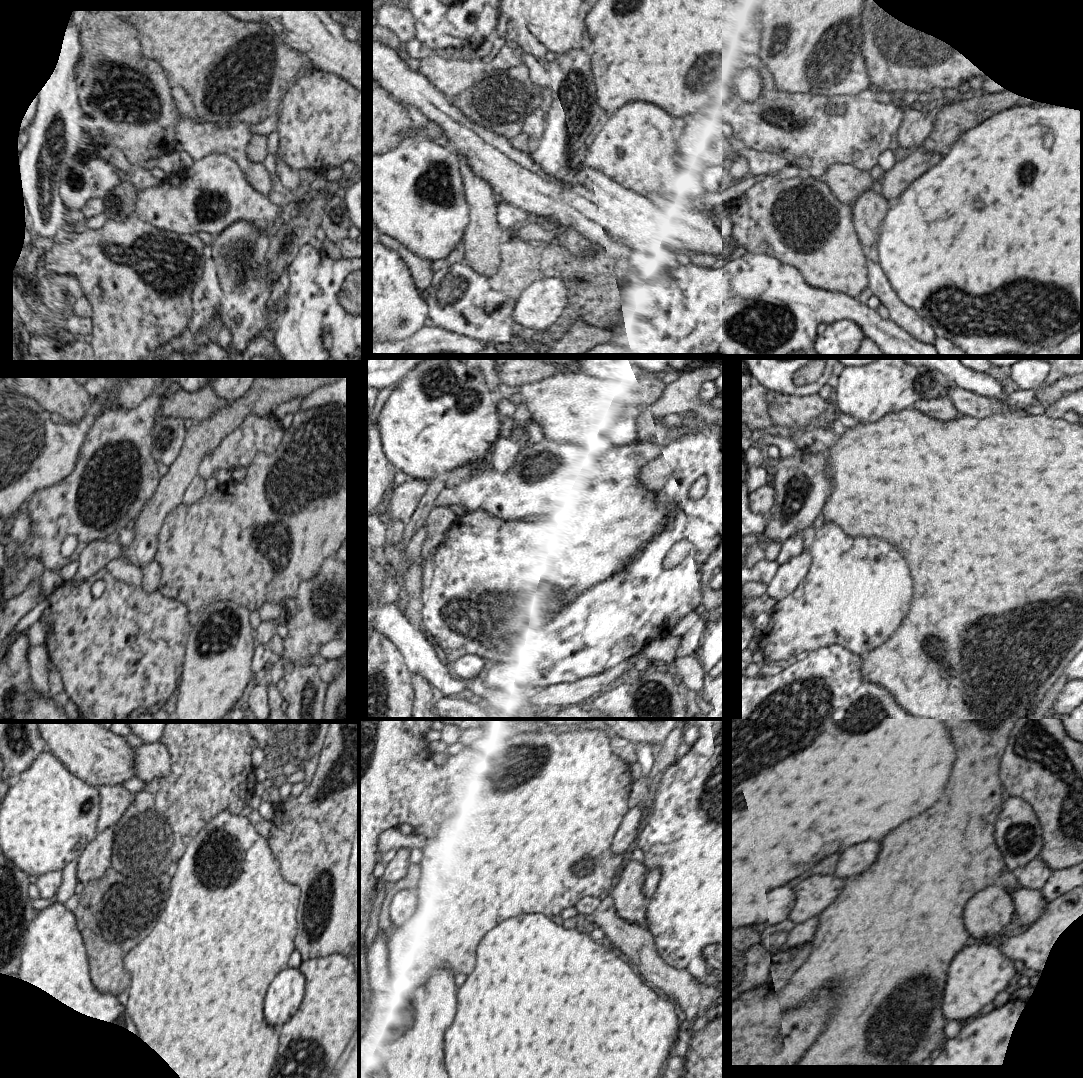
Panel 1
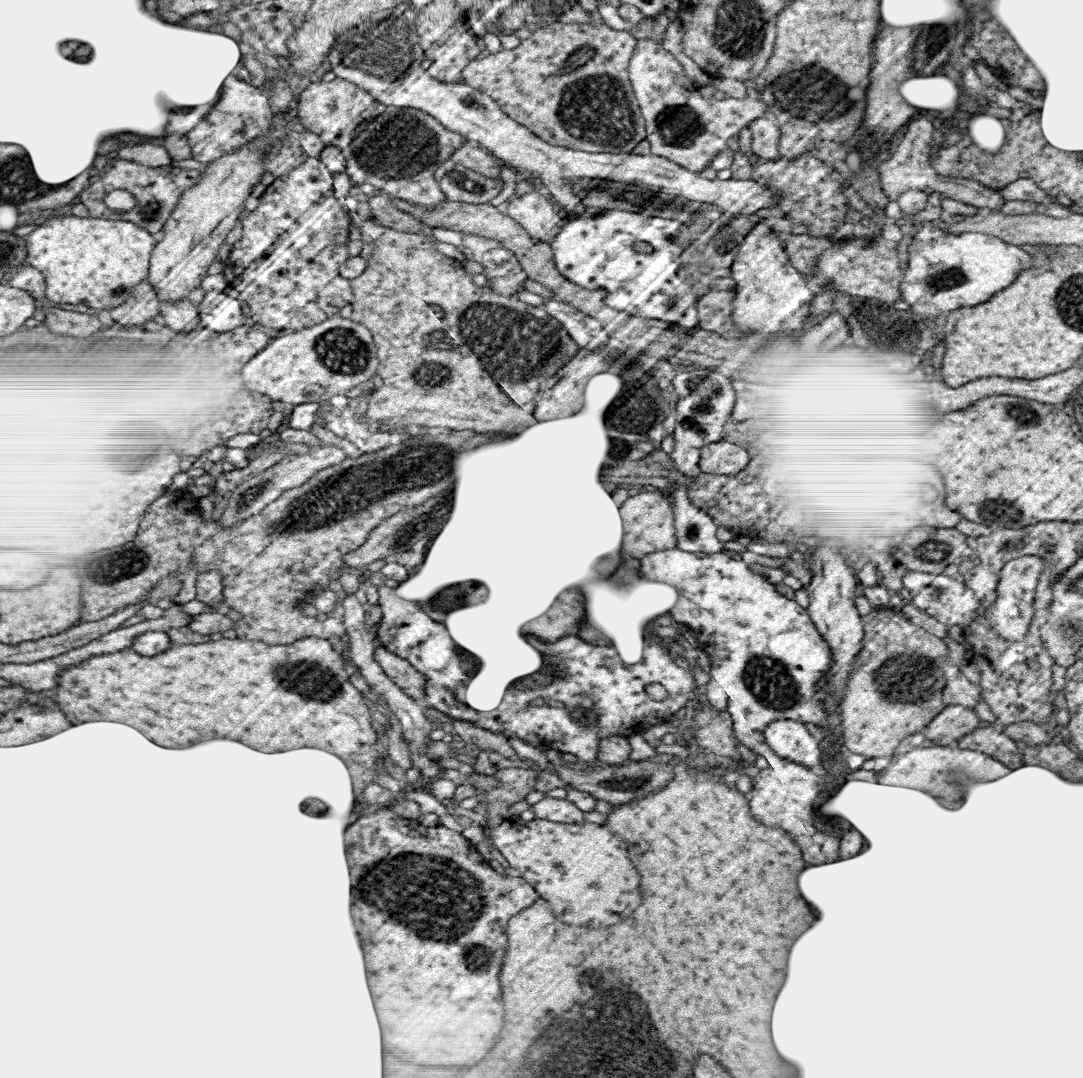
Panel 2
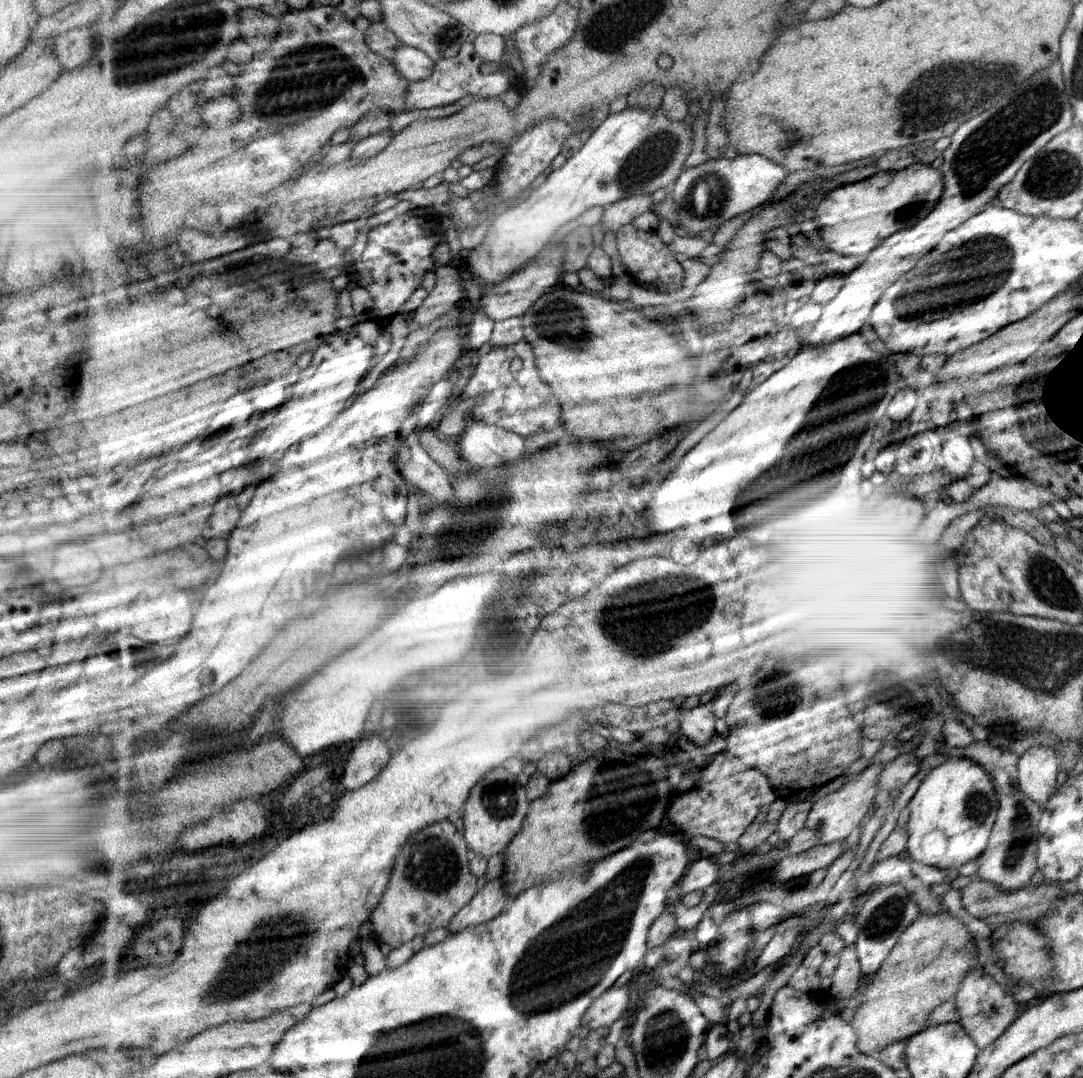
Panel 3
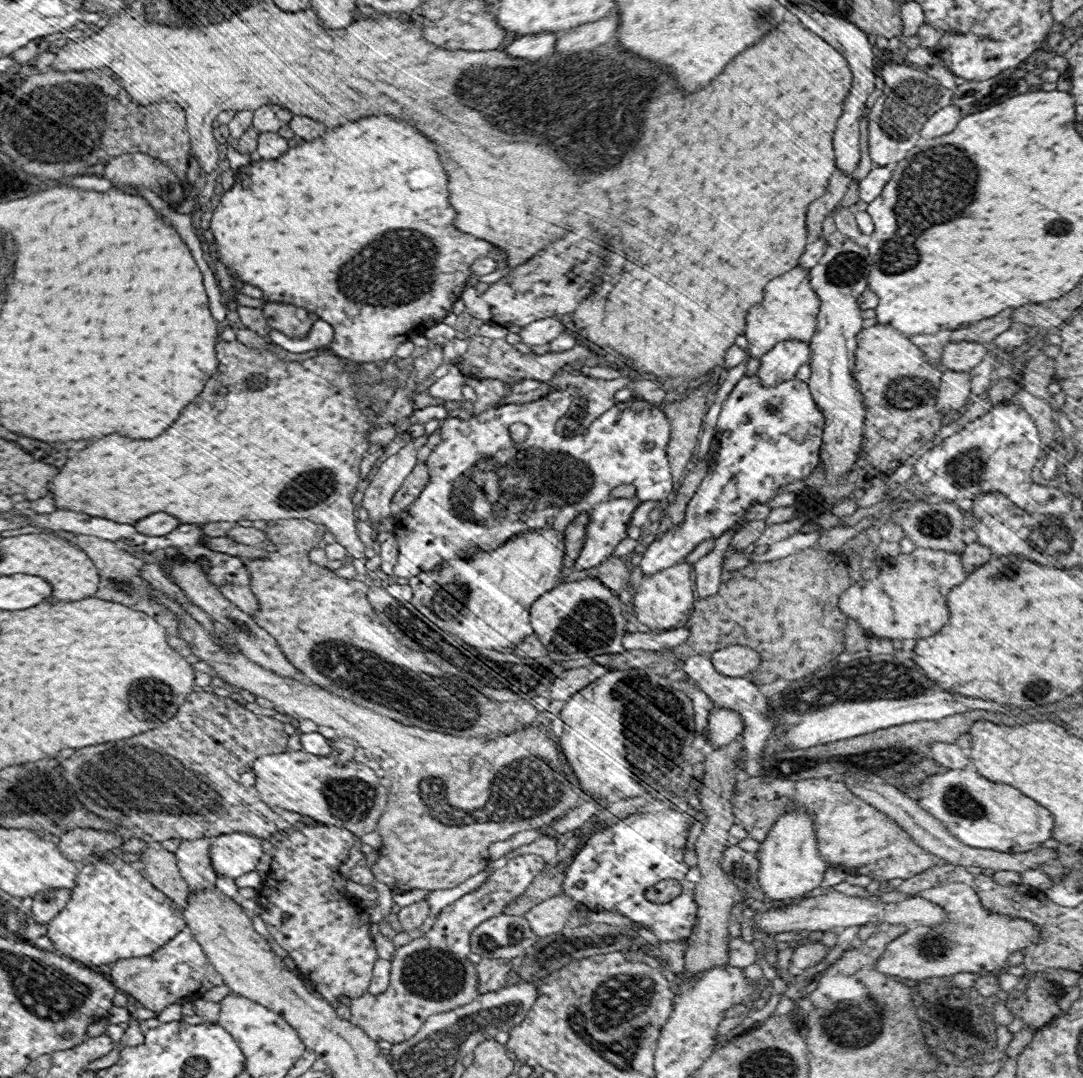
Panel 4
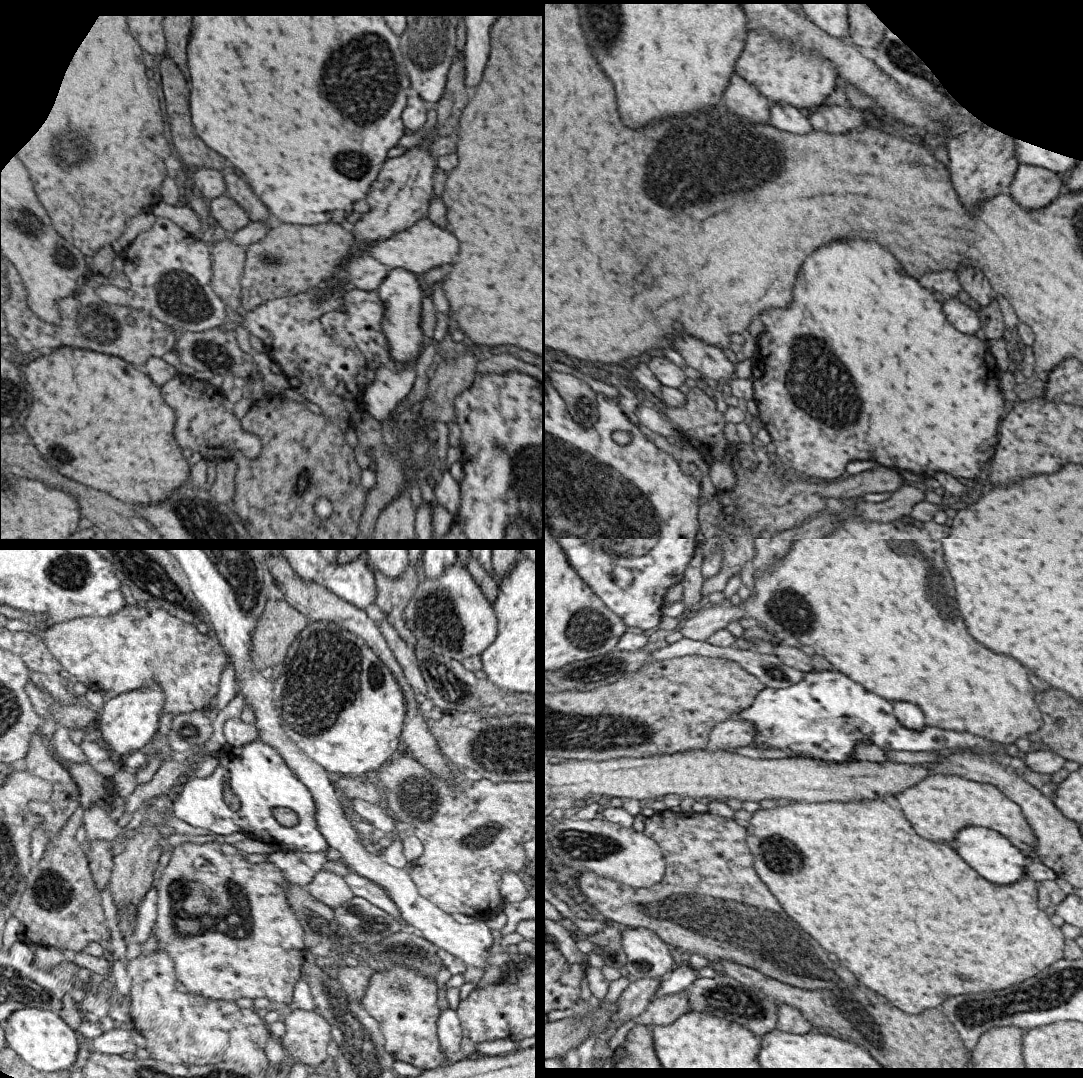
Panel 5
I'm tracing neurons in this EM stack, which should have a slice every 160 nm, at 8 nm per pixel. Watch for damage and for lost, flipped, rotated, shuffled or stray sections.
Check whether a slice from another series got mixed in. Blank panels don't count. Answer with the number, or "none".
3

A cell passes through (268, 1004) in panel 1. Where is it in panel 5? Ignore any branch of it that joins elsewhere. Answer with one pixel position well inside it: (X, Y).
(996, 859)

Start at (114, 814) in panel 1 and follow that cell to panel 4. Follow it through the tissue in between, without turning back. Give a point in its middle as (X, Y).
(161, 868)

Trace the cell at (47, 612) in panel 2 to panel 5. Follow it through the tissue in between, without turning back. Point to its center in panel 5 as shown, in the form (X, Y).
(937, 806)

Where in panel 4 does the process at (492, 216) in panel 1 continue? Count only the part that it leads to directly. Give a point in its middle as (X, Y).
(875, 791)

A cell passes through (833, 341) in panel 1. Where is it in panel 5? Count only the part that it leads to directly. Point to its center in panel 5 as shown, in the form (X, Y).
(400, 292)

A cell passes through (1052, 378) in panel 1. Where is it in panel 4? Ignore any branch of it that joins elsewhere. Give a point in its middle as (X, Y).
(942, 121)

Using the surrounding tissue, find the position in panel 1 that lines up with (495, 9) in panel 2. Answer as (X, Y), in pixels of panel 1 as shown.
(53, 316)

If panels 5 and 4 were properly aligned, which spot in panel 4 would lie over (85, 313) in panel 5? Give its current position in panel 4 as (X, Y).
(1063, 533)

